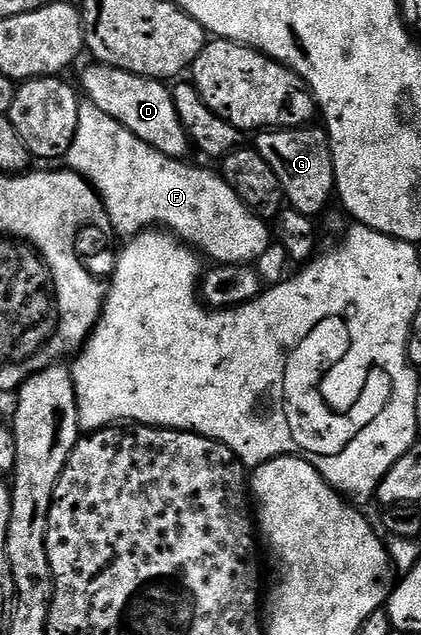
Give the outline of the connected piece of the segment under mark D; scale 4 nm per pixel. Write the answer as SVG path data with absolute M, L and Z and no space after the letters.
M91 64L83 74L83 90L86 101L97 104L97 108L101 108L105 116L113 116L117 124L129 128L133 136L145 140L145 144L157 148L157 152L170 158L188 157L187 133L177 116L171 91L160 79L142 78L140 74L131 74L127 70L114 70L111 66Z

